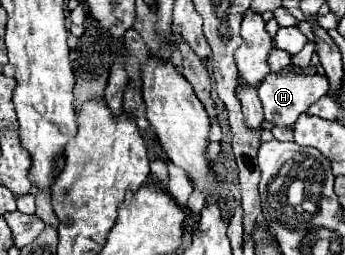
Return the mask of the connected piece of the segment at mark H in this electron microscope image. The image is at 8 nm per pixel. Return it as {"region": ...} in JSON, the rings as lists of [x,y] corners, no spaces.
{"region":[[[272,73],[264,75],[262,83],[258,85],[258,97],[262,101],[264,117],[272,125],[294,125],[298,115],[304,113],[312,103],[328,93],[328,79],[322,75],[292,75],[292,73]]]}

